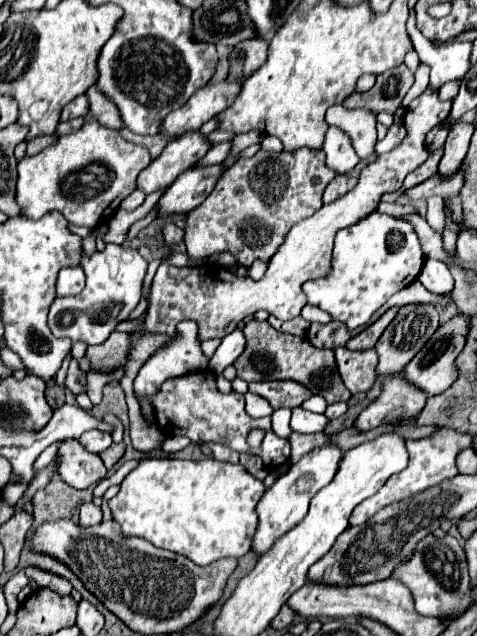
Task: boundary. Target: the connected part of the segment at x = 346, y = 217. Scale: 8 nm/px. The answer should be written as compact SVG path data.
M425 90L419 98L415 98L405 110L403 124L407 128L407 136L403 138L403 142L365 166L361 170L357 186L351 192L331 204L321 206L313 216L297 222L287 234L285 242L279 246L277 254L269 260L269 270L263 280L255 282L253 278L239 278L227 268L217 268L211 264L203 264L197 268L175 268L165 256L153 278L145 330L173 336L175 326L181 320L195 320L199 324L199 340L203 342L209 338L227 336L247 314L255 314L257 310L267 310L283 322L299 316L303 306L307 304L301 286L307 280L325 276L329 272L335 232L339 232L339 228L349 228L351 224L357 224L357 220L361 220L363 216L375 212L381 194L397 192L403 186L405 176L419 168L431 156L431 150L427 150L425 146L425 136L433 126L445 122L449 110L451 100L441 102L437 92Z

